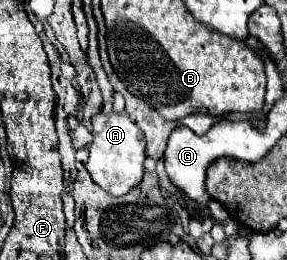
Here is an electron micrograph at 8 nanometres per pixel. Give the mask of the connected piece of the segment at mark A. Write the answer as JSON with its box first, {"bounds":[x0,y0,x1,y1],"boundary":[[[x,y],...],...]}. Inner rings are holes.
{"bounds":[87,112,145,196],"boundary":[[[111,112],[91,118],[93,122],[93,142],[89,148],[89,160],[87,170],[93,178],[93,182],[103,188],[111,196],[123,196],[131,188],[135,188],[143,178],[143,160],[145,160],[145,138],[141,136],[141,130],[137,124],[129,118],[127,112]]]}

